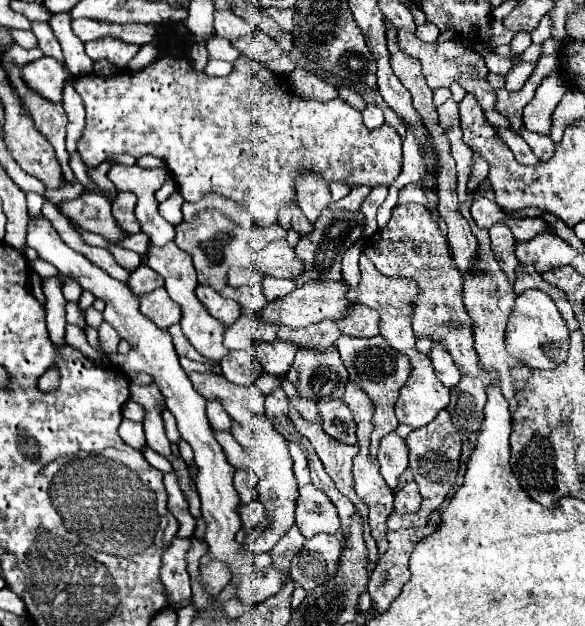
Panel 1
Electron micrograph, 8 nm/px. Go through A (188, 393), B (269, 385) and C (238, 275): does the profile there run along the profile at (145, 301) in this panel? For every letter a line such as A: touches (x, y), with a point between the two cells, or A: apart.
A: touches (147, 317)
B: apart
C: apart

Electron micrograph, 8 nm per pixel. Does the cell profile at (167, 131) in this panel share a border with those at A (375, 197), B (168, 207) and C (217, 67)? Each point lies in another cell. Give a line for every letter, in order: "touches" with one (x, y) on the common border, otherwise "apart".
A: touches (380, 185)
B: touches (180, 195)
C: touches (218, 76)

